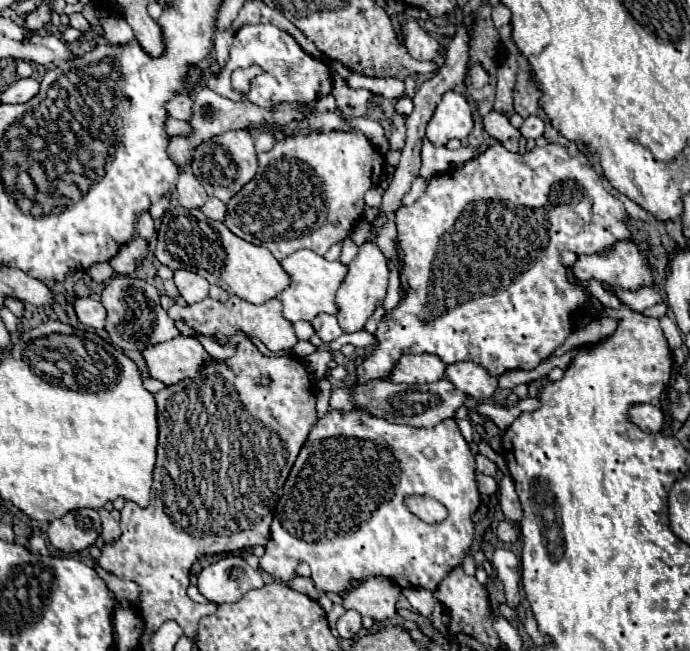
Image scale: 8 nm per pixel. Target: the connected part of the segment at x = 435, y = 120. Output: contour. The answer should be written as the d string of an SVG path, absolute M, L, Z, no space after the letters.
M448 90L444 92L426 126L426 136L428 140L432 140L432 144L444 146L452 138L466 138L472 132L472 128L474 118L468 100L460 92Z

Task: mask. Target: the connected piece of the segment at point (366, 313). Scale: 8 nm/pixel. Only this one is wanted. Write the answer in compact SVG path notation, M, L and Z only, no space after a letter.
M366 242L360 246L360 252L354 258L354 262L348 266L348 274L336 294L336 306L338 306L336 318L338 318L340 328L346 334L364 330L364 324L368 322L368 318L374 314L374 310L378 306L382 306L384 296L386 296L386 288L388 288L388 274L390 274L386 264L388 264L386 256L378 250L378 246Z

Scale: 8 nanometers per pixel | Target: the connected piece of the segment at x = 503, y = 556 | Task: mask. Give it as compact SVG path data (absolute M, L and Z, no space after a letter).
M502 548L502 550L496 550L494 552L492 564L496 568L498 580L504 584L506 604L510 608L516 608L518 602L520 602L520 596L518 596L518 580L520 580L518 568L520 568L520 560L510 550L504 550Z

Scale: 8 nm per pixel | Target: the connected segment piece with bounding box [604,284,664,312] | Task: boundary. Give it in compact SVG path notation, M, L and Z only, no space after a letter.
M604 284L604 288L610 292L610 294L616 294L624 304L628 304L632 310L636 310L636 312L642 312L642 310L646 310L646 308L650 308L650 306L654 306L654 304L660 304L662 300L664 300L664 296L662 296L662 292L660 292L660 288L656 286L656 284L652 284L652 286L642 286L642 288L638 288L636 292L630 292L630 290L622 290L622 288L610 288L608 284Z

